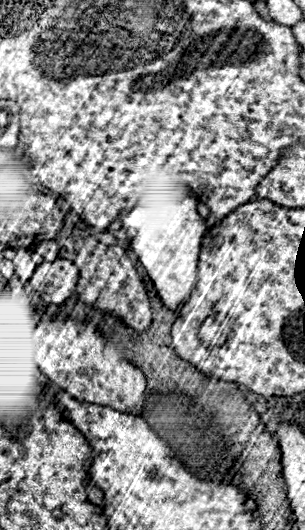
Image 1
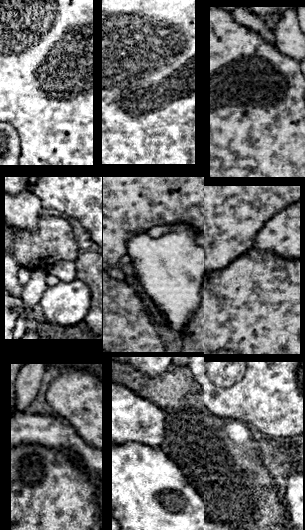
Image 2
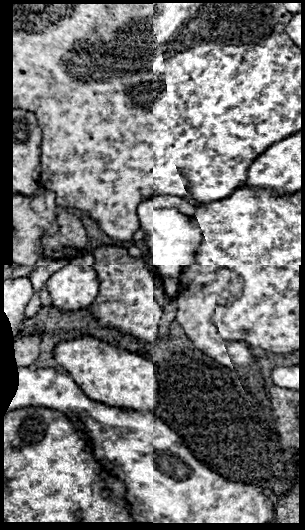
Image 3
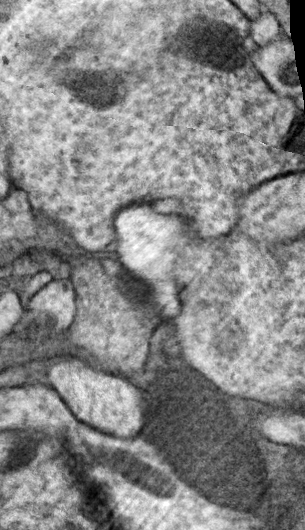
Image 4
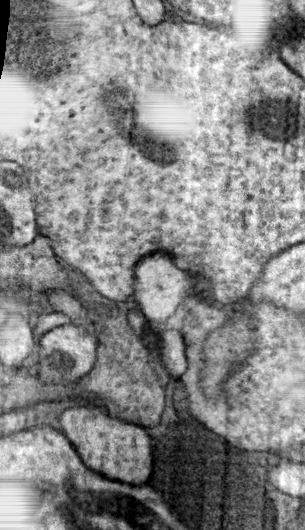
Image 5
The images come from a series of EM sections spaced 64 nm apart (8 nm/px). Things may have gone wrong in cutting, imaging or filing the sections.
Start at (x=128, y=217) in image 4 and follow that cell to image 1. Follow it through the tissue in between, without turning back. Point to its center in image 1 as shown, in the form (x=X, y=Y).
(x=168, y=238)

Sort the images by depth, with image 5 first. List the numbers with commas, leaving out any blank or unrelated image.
5, 4, 3, 2, 1

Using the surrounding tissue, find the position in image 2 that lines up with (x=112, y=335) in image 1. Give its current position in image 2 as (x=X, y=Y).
(x=128, y=371)

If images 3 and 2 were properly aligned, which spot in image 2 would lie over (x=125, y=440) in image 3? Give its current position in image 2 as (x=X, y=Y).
(x=119, y=480)

